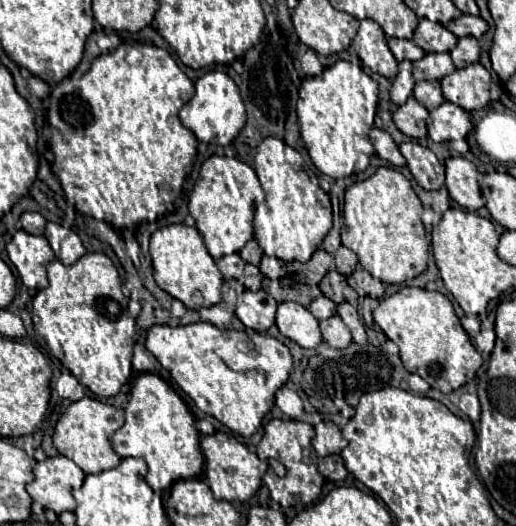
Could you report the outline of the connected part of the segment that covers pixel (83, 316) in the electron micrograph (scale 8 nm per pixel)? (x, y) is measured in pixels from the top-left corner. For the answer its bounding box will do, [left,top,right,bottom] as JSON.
[33,252,135,396]

